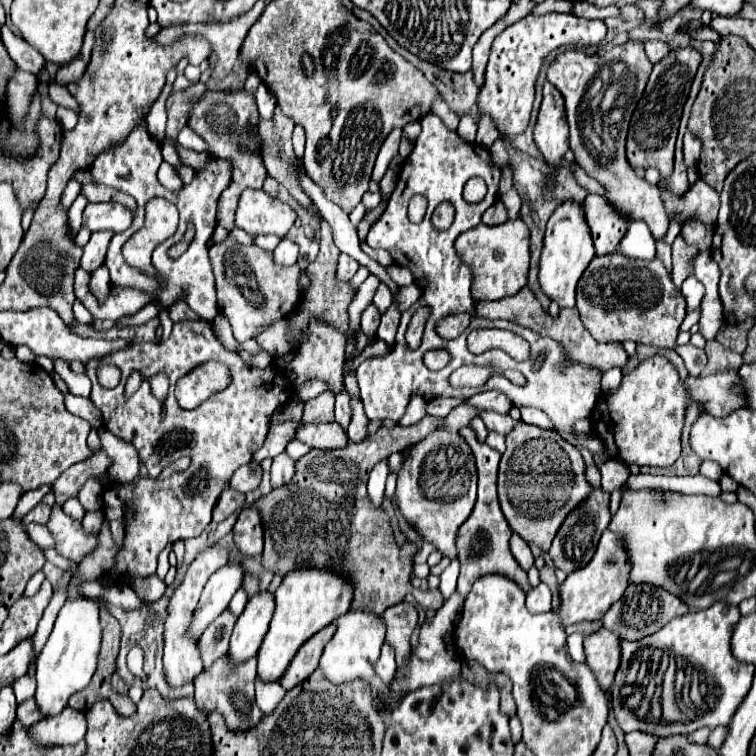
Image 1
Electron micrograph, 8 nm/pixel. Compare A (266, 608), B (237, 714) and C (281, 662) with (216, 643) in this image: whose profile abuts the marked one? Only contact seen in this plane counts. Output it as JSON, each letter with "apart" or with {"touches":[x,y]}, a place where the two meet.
{"A":{"touches":[230,636]},"B":{"touches":[214,662]},"C":"apart"}

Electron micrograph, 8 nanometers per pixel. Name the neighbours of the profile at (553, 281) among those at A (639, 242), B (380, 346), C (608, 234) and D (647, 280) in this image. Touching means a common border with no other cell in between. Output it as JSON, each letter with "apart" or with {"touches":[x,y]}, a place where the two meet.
{"A":"apart","B":"apart","C":{"touches":[588,229]},"D":{"touches":[579,278]}}

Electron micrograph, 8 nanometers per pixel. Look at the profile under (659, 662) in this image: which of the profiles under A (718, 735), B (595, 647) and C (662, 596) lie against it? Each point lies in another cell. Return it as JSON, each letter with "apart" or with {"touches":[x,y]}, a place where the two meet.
{"A":{"touches":[720,724]},"B":{"touches":[618,664]},"C":{"touches":[653,632]}}

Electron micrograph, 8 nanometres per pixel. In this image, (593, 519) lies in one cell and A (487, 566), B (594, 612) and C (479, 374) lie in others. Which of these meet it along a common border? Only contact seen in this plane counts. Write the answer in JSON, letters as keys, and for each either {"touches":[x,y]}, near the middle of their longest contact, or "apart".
{"A":"apart","B":{"touches":[592,555]},"C":"apart"}

